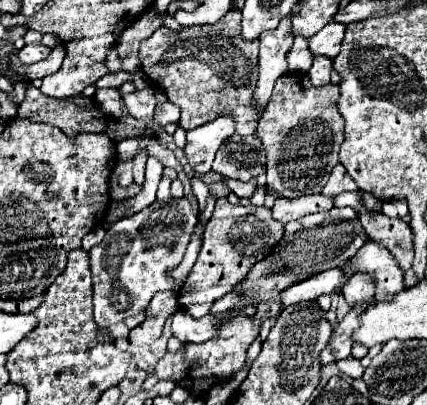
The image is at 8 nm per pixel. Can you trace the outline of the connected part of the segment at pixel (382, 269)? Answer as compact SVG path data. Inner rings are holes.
M367 241L361 247L361 253L357 253L357 257L353 257L351 263L355 273L367 271L377 277L377 291L375 291L377 301L391 301L397 293L405 289L403 269L397 265L397 261L387 249L375 245L373 241Z

